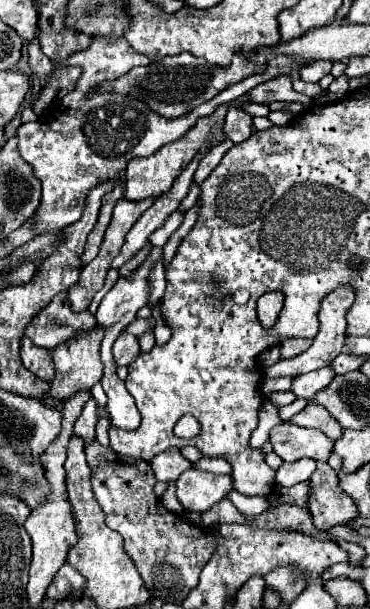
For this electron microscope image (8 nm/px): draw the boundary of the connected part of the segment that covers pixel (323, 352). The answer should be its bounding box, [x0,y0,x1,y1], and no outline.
[262,287,354,377]

